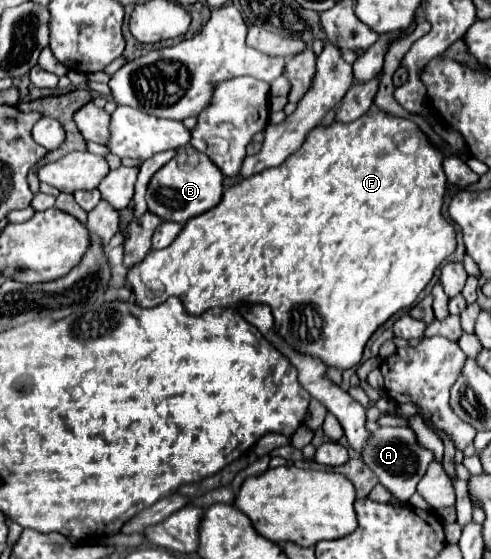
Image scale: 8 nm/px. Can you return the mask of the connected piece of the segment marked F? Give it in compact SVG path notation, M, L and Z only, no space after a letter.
M370 110L368 114L350 124L334 122L328 128L318 126L306 136L306 142L298 148L298 152L290 154L280 166L268 168L266 172L258 172L258 176L250 176L250 180L242 180L238 184L228 186L220 204L184 222L182 232L168 248L150 250L142 264L130 266L126 274L126 284L134 292L136 304L142 308L158 306L170 296L180 298L188 314L202 314L210 308L240 308L252 304L268 304L274 316L274 332L278 332L278 336L282 336L282 340L290 348L300 354L314 356L326 366L344 372L348 368L354 368L362 360L362 350L374 330L398 310L408 308L430 282L438 264L442 264L444 258L450 256L456 248L454 228L442 216L442 202L446 196L446 176L442 170L442 160L444 154L428 142L426 134L422 134L422 130L412 120L386 116L380 110Z

